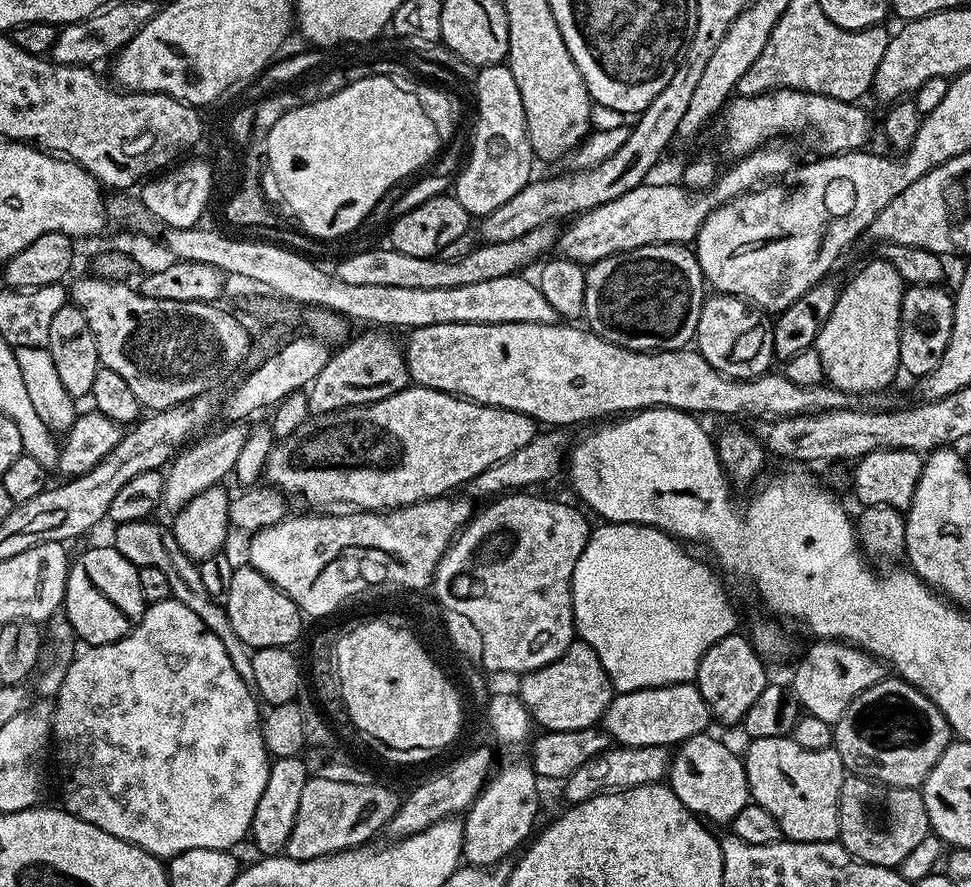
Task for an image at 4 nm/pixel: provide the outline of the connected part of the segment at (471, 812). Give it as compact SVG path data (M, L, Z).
M527 759L512 760L501 768L499 765L493 771L484 789L476 795L475 802L462 816L464 822L462 860L465 865L474 868L490 868L507 861L508 855L516 847L519 849L533 835L537 827L536 811L540 808L539 786L541 787L536 772Z

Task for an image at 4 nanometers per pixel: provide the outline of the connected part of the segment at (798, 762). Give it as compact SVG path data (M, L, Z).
M791 735L771 736L748 740L748 749L742 752L748 791L751 803L762 806L778 822L781 833L789 840L798 842L822 842L836 840L840 835L840 787L846 775L846 769L836 747L826 750L806 750L798 746Z

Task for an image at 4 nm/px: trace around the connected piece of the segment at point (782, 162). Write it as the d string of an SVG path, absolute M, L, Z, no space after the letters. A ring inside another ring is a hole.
M772 142L751 152L749 156L739 157L729 172L721 171L717 175L716 183L707 191L689 191L676 182L645 182L622 194L622 198L614 198L614 202L606 202L588 212L582 212L569 223L572 224L569 228L565 227L561 231L559 255L576 264L591 266L608 256L619 256L651 244L691 245L715 208L777 178L787 177L793 171L792 152L784 144L787 143Z

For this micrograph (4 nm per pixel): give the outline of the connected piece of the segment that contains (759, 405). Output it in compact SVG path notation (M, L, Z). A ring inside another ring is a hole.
M518 322L517 324L443 324L442 326L422 326L421 328L413 328L411 331L407 333L408 336L408 344L407 340L406 343L403 345L404 349L404 357L406 358L406 362L408 363L408 374L409 377L419 387L422 388L433 388L434 390L438 390L439 392L449 392L452 396L463 396L465 400L472 400L476 404L489 404L490 406L494 406L495 408L509 408L510 410L514 410L515 412L521 412L522 414L526 414L527 416L531 416L533 420L539 422L541 425L544 426L568 426L564 424L580 424L583 420L596 420L599 421L601 418L599 416L604 416L607 412L616 412L612 414L631 414L634 412L640 411L641 408L677 408L678 410L682 410L683 412L690 412L693 414L701 414L700 412L717 412L720 416L728 416L724 418L740 418L736 416L760 416L756 418L779 418L781 416L811 416L817 412L829 412L830 410L838 410L839 408L847 408L850 404L850 396L847 392L842 392L838 388L834 388L829 386L827 383L822 384L815 384L814 386L810 386L809 388L803 388L802 386L794 386L794 382L790 382L786 377L782 374L776 374L776 376L772 376L773 374L765 374L763 376L755 376L753 380L735 380L734 378L730 378L729 376L722 375L721 372L718 370L714 370L714 366L710 366L710 362L706 362L706 358L702 358L702 354L693 350L691 347L686 348L679 348L678 350L674 350L673 352L635 352L634 350L630 350L629 348L623 348L622 346L618 346L617 344L611 344L610 342L606 342L603 340L598 333L589 330L587 327L581 326L581 328L575 328L575 323L572 322L557 322L555 324L535 324L534 322Z

